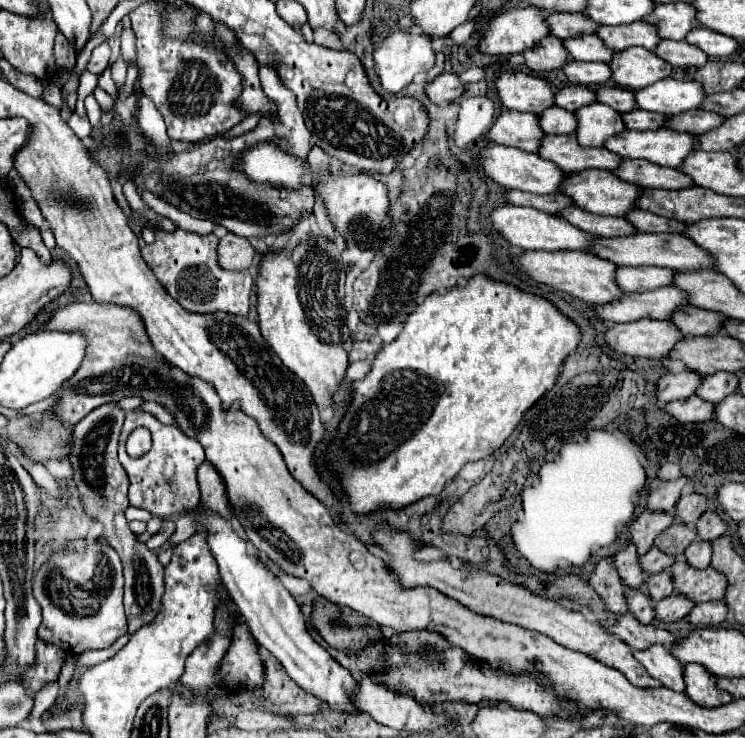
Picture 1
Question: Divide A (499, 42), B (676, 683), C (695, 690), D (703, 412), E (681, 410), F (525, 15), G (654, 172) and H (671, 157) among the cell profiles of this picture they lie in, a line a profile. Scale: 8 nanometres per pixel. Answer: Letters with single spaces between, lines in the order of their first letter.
A F
B
C
D E
G
H

